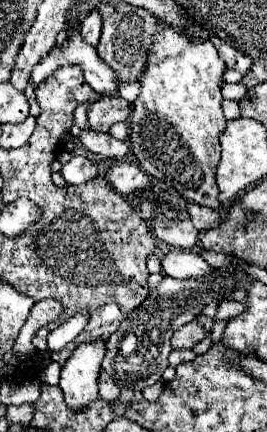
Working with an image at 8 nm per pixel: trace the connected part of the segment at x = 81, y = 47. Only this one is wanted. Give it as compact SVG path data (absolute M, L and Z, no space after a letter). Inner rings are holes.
M79 28L71 36L71 40L67 40L59 48L53 48L43 58L43 62L39 62L35 66L29 82L37 88L39 82L49 78L53 70L57 70L59 66L65 66L65 64L79 64L87 84L103 98L105 96L109 96L109 98L119 96L121 82L119 82L119 78L115 78L115 70L109 70L105 66L105 62L99 58L97 50L93 46L89 46L87 42L83 42L83 38L79 36Z

